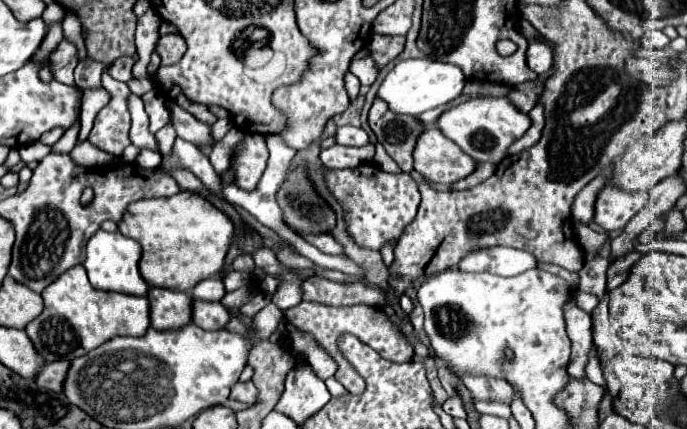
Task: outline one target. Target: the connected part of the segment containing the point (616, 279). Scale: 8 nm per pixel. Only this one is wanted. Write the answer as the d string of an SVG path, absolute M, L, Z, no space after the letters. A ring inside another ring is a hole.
M629 251L629 253L625 253L625 255L621 255L619 259L613 259L613 261L609 263L609 269L607 269L607 289L609 289L609 291L615 289L615 287L619 287L621 281L627 279L629 269L633 267L635 259L639 259L639 257L641 257L641 253Z

